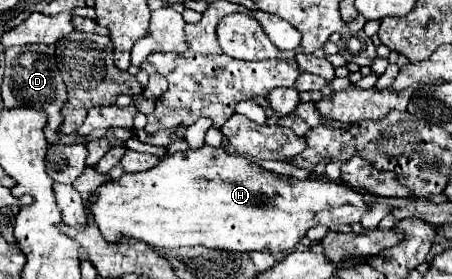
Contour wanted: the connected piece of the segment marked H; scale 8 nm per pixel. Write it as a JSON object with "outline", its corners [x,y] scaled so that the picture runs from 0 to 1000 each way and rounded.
{"outline":[[[449,520],[409,548],[383,548],[356,570],[338,606],[312,620],[272,620],[263,642],[246,642],[206,685],[210,720],[197,720],[197,771],[219,806],[241,871],[268,871],[272,857],[316,864],[338,892],[387,892],[449,878],[493,900],[639,900],[648,892],[692,806],[723,806],[746,821],[754,806],[794,799],[799,771],[816,749],[803,735],[803,699],[746,656],[723,649],[662,649],[631,642],[595,620],[573,591],[502,548],[493,527],[476,534]]]}

